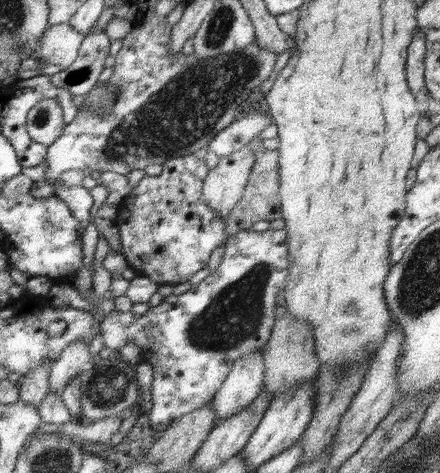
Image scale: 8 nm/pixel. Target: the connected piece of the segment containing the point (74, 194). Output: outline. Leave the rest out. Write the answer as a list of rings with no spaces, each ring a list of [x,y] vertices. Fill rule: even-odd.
[[[45,179],[49,185],[53,185],[55,195],[61,198],[72,211],[73,217],[80,221],[80,230],[85,231],[88,226],[91,215],[91,207],[93,207],[93,197],[89,193],[90,189],[81,186],[69,186],[63,184],[60,179]]]

